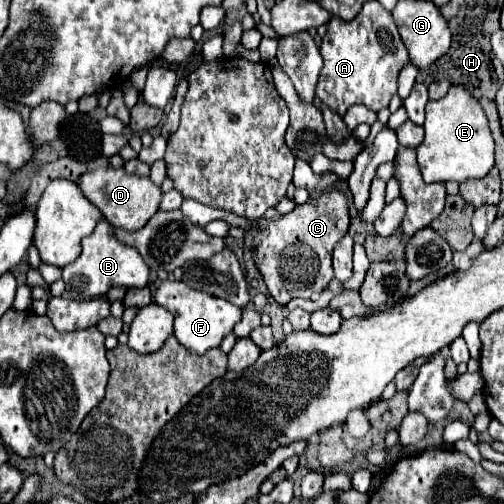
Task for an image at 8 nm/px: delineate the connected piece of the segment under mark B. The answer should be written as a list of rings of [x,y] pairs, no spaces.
[[[100,219],[94,233],[82,241],[80,257],[70,265],[62,267],[62,281],[66,283],[66,297],[70,299],[102,297],[112,287],[144,287],[148,285],[148,275],[150,269],[140,257],[140,253],[136,253],[136,249],[132,249],[130,245],[120,243],[114,237],[114,227],[106,219]]]

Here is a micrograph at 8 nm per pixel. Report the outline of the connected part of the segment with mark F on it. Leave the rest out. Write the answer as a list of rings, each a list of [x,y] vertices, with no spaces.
[[[162,281],[162,285],[156,289],[154,299],[158,305],[166,307],[172,315],[174,315],[174,335],[176,339],[188,349],[194,351],[198,355],[206,353],[212,347],[218,347],[224,339],[224,335],[228,335],[234,327],[234,323],[240,319],[240,309],[228,301],[224,301],[222,297],[212,297],[210,293],[204,291],[196,291],[188,285],[184,285],[182,281]]]

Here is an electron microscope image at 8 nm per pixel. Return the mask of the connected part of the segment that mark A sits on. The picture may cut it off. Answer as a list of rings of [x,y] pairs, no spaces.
[[[368,1],[352,21],[332,17],[320,43],[320,55],[324,65],[318,77],[316,95],[338,115],[344,115],[348,107],[356,103],[366,105],[372,111],[388,107],[390,97],[396,93],[398,73],[408,63],[408,51],[394,19],[378,1]]]

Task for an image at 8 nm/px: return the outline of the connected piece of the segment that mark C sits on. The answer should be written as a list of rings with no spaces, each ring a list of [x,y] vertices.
[[[340,191],[312,195],[308,203],[296,205],[292,213],[278,219],[266,219],[252,239],[254,263],[278,305],[288,305],[292,299],[310,299],[314,291],[322,291],[334,279],[332,249],[348,233],[348,199]]]

